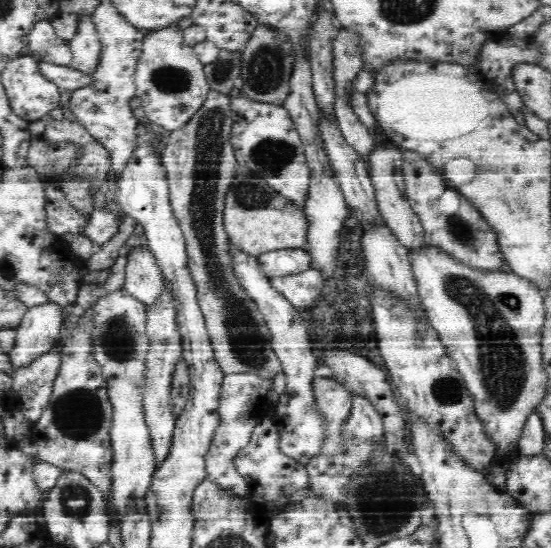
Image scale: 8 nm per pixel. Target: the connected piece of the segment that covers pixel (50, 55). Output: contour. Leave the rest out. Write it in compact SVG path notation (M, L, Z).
M50 21L35 22L28 38L29 52L38 56L40 61L63 66L71 62L72 52L68 41L57 36Z

